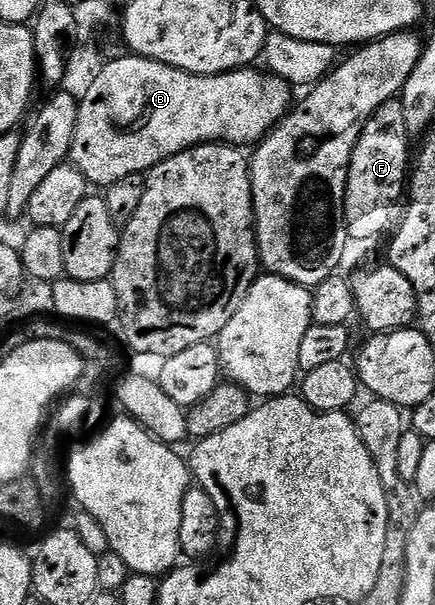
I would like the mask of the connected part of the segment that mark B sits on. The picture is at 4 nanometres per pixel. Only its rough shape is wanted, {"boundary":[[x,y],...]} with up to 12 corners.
{"boundary":[[126,54],[79,100],[70,163],[106,190],[199,144],[258,145],[292,85]]}

